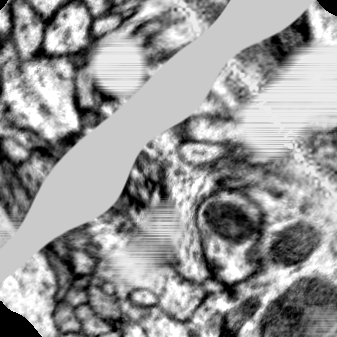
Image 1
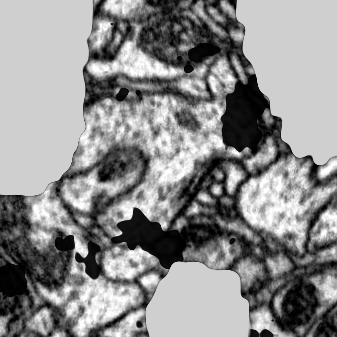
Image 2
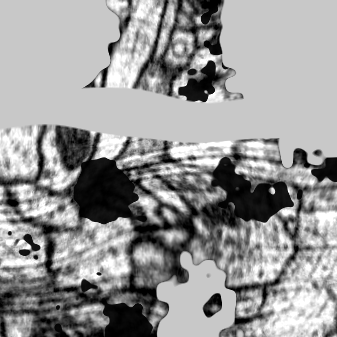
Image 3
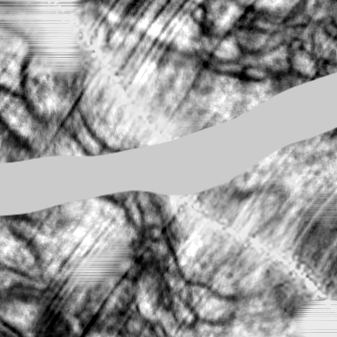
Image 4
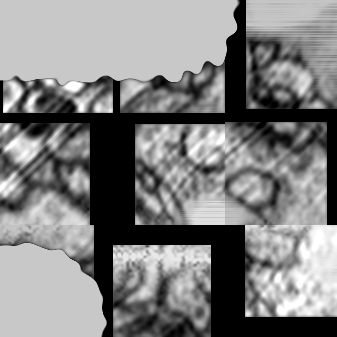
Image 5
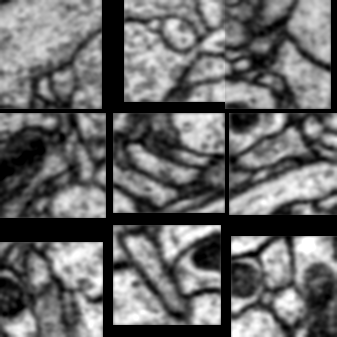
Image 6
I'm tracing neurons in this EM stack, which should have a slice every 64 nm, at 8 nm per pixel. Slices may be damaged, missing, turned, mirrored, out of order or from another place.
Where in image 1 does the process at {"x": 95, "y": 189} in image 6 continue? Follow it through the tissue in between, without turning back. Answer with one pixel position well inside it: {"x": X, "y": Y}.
{"x": 36, "y": 97}

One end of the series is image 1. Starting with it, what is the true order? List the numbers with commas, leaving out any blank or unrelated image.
1, 2, 4, 5, 3, 6

